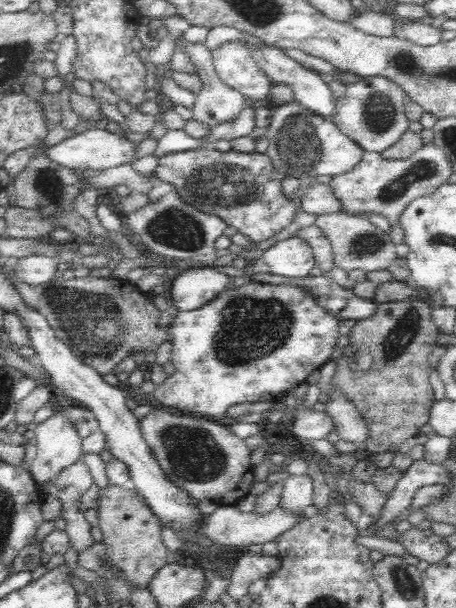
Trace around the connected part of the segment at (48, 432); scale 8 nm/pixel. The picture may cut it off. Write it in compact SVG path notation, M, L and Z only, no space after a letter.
M58 404L54 408L54 413L44 422L39 423L32 434L37 439L37 454L28 470L36 485L44 485L53 481L59 474L62 474L62 469L68 469L84 454L81 446L83 439L80 439L74 424L64 417L63 411L67 407Z

